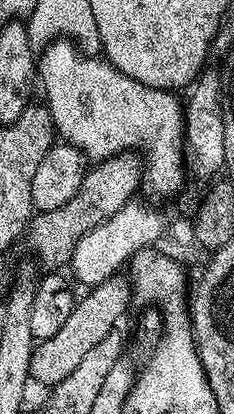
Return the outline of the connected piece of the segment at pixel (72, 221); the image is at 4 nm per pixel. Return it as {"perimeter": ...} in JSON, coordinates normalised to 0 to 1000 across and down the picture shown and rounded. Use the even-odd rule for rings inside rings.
{"perimeter":[[[526,365],[462,384],[432,384],[380,401],[350,428],[350,447],[333,447],[333,466],[282,486],[282,495],[248,495],[226,510],[167,512],[120,541],[111,580],[120,597],[205,643],[205,650],[256,650],[295,633],[350,572],[385,563],[436,534],[487,524],[530,490],[568,488],[581,459],[598,452],[598,430],[620,430],[624,406],[611,382],[577,365]]]}

